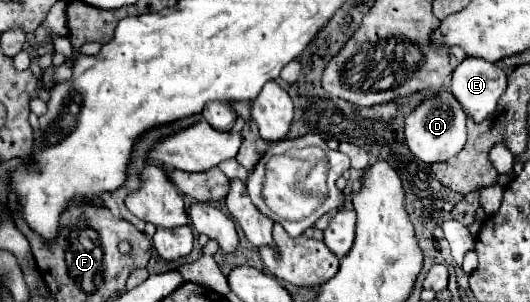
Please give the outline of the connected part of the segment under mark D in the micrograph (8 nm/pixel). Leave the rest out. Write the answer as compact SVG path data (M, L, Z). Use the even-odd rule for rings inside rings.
M439 91L437 97L421 101L407 117L405 117L405 141L409 151L419 157L423 163L437 163L447 161L449 157L457 155L465 141L467 141L467 127L465 127L465 113L451 91Z

